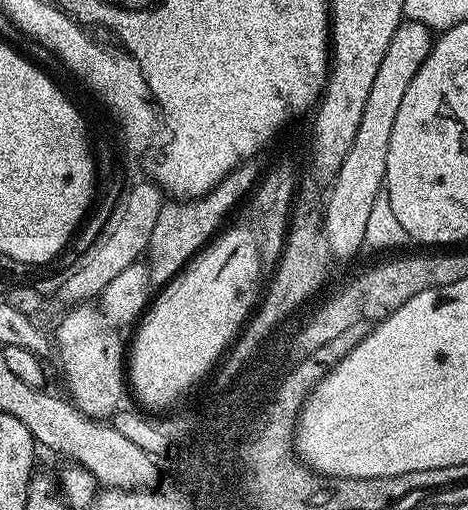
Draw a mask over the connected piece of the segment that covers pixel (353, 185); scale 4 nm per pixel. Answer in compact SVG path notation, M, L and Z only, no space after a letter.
M405 19L394 30L394 38L390 38L390 46L382 63L378 66L378 75L370 86L370 95L366 97L366 106L362 109L362 122L358 122L358 134L354 134L354 142L338 170L335 180L331 181L332 193L327 193L323 205L323 239L326 248L336 256L352 256L359 248L365 247L366 222L370 215L370 206L374 206L374 198L382 195L382 185L388 175L388 151L390 150L390 134L394 134L394 118L398 118L398 106L402 106L402 98L406 90L412 87L418 70L429 63L428 55L432 52L432 32L420 20Z

